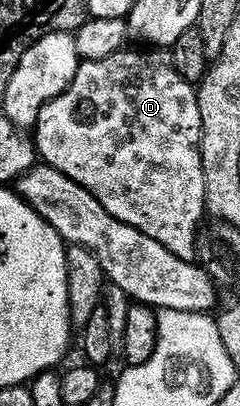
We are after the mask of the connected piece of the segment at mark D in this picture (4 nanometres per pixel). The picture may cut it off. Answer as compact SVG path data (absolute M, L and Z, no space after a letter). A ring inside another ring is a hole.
M125 47L102 59L81 60L73 81L58 96L50 99L50 103L46 103L42 107L42 111L38 111L38 119L34 126L36 152L43 164L62 171L70 179L74 179L74 183L86 187L86 191L90 191L90 195L94 195L94 199L98 199L98 203L102 203L102 207L106 207L106 211L110 211L110 215L114 215L114 219L122 219L122 223L130 223L130 227L138 227L138 231L142 231L142 235L150 235L150 239L158 239L158 243L162 243L162 247L166 247L166 251L174 251L174 255L178 255L178 259L196 261L198 230L206 217L204 172L200 158L200 108L196 98L196 89L193 82L178 75L178 71L172 65L171 52L160 47L140 48L142 49Z

